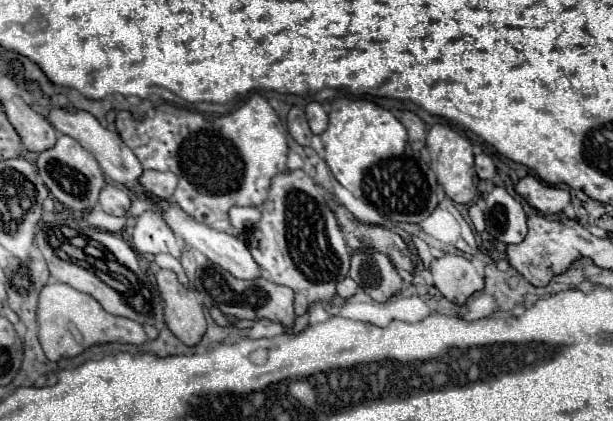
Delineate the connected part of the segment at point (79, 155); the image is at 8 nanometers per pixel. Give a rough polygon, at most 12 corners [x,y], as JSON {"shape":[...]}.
{"shape":[[61,135],[37,169],[73,213],[97,207],[97,159]]}

